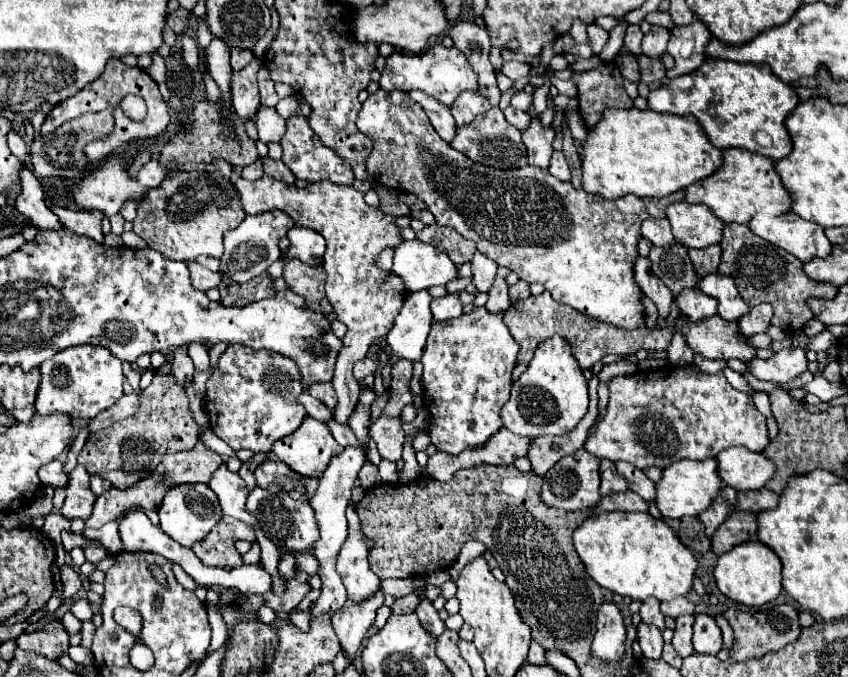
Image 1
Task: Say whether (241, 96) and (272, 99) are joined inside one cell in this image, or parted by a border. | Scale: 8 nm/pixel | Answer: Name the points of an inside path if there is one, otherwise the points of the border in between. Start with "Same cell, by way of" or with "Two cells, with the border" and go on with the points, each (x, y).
Two cells, with the border (261, 105), (259, 87), (257, 84), (257, 74), (263, 66)

